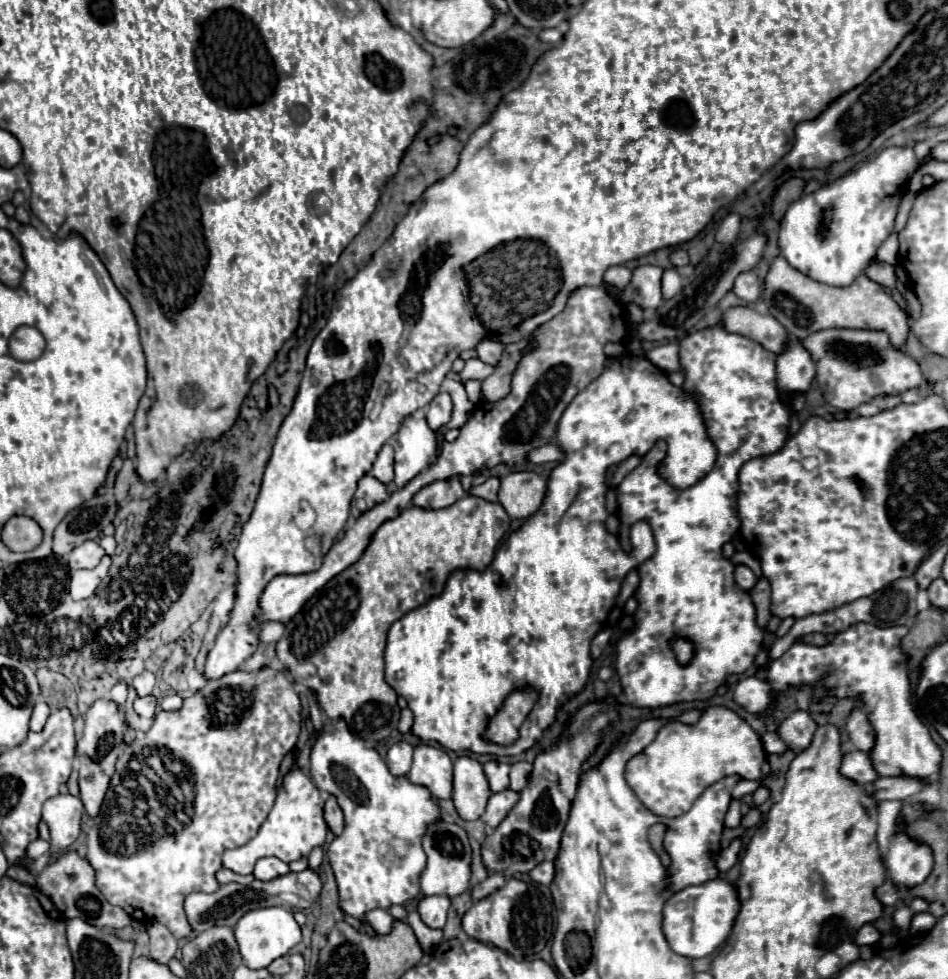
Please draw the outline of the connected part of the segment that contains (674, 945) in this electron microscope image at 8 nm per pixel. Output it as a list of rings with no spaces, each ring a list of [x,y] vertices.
[[[709,880],[699,886],[687,886],[675,892],[663,906],[663,934],[673,952],[687,958],[703,958],[713,954],[731,932],[735,914],[739,912],[737,890],[721,880]]]

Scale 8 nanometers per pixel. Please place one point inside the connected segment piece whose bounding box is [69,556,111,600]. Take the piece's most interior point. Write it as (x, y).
(84, 583)

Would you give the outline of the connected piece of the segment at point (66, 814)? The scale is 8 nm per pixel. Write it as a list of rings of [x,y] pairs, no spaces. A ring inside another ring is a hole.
[[[59,794],[43,804],[43,820],[47,822],[51,834],[51,854],[69,848],[77,840],[81,832],[81,816],[83,802],[71,794]]]

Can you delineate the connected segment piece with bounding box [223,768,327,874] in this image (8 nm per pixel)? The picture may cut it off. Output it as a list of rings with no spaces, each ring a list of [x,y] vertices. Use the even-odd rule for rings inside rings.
[[[293,768],[277,790],[275,806],[271,808],[267,820],[259,828],[257,836],[251,838],[245,846],[227,850],[223,854],[223,866],[237,874],[251,874],[253,866],[263,856],[277,856],[283,862],[293,862],[301,856],[307,856],[315,846],[323,846],[327,836],[327,824],[323,820],[323,798],[321,792],[311,782],[309,774],[301,768]]]

